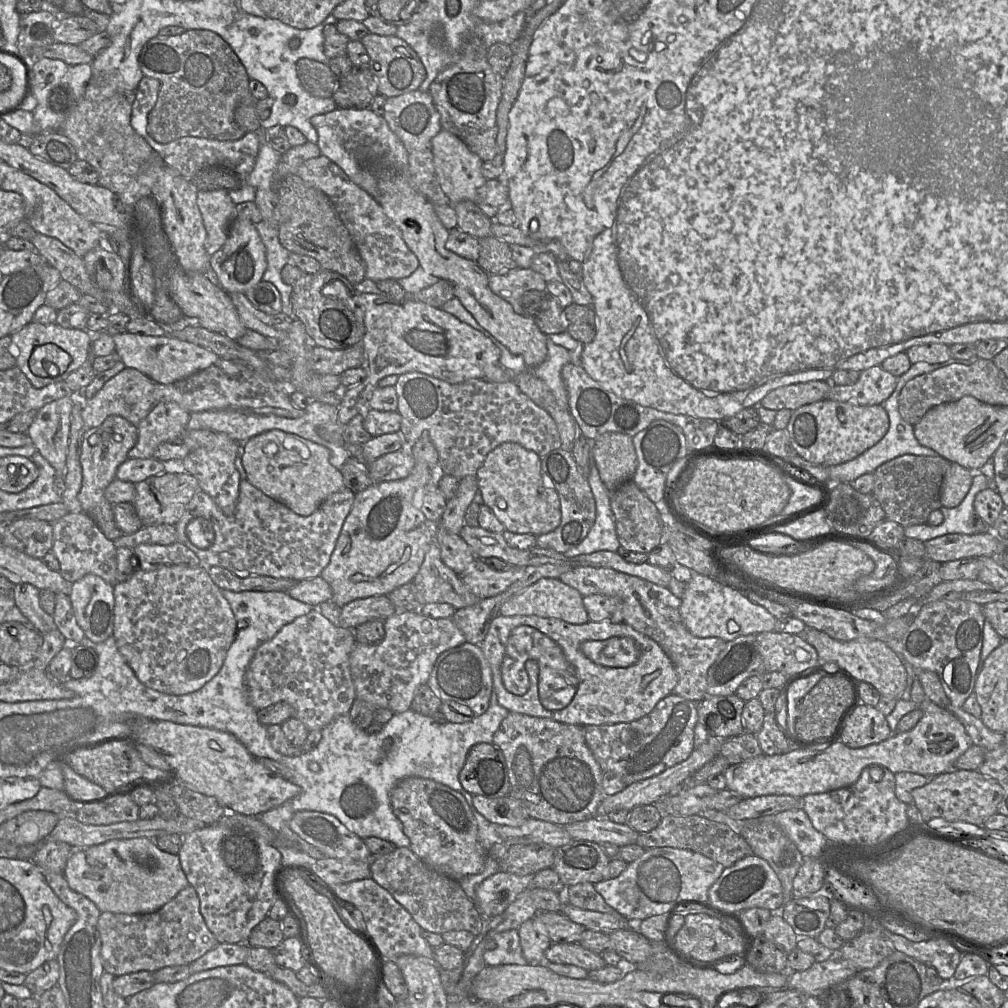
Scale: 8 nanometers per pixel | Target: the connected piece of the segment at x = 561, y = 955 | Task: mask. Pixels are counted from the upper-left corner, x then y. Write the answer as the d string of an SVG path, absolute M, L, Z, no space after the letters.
M552 943L545 959L555 964L570 964L587 972L602 969L606 963L600 954L585 949L579 943Z

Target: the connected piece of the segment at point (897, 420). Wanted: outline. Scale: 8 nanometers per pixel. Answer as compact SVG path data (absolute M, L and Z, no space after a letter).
M949 358L943 362L929 363L929 362L916 362L911 364L910 368L898 377L896 387L892 394L882 403L882 406L886 410L889 417L889 429L886 435L870 449L866 450L864 453L860 454L856 458L847 461L842 464L838 464L829 467L829 484L841 483L841 482L853 482L859 476L867 473L873 473L880 465L883 463L894 459L903 454L916 454L916 455L926 455L935 456L938 455L933 449L925 447L919 443L914 435L913 425L906 422L900 415L898 410L898 399L899 394L905 385L905 383L916 375L930 372L932 370L941 368L943 366L952 363L962 363L970 364L973 359L959 359L959 358Z

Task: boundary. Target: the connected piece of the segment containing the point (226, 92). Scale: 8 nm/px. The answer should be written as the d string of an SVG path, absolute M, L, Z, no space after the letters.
M193 29L176 36L157 35L142 47L138 65L143 76L160 82L157 100L147 122L147 131L157 142L165 144L186 136L235 141L246 134L235 122L234 112L239 105L255 105L256 100L249 90L250 79L245 67L229 44L218 34L209 30Z

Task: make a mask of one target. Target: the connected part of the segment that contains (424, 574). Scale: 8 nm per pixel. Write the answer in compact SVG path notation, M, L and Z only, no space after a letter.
M433 542L412 583L417 589L420 607L428 603L447 603L455 610L473 606L481 599L443 562L440 547Z

